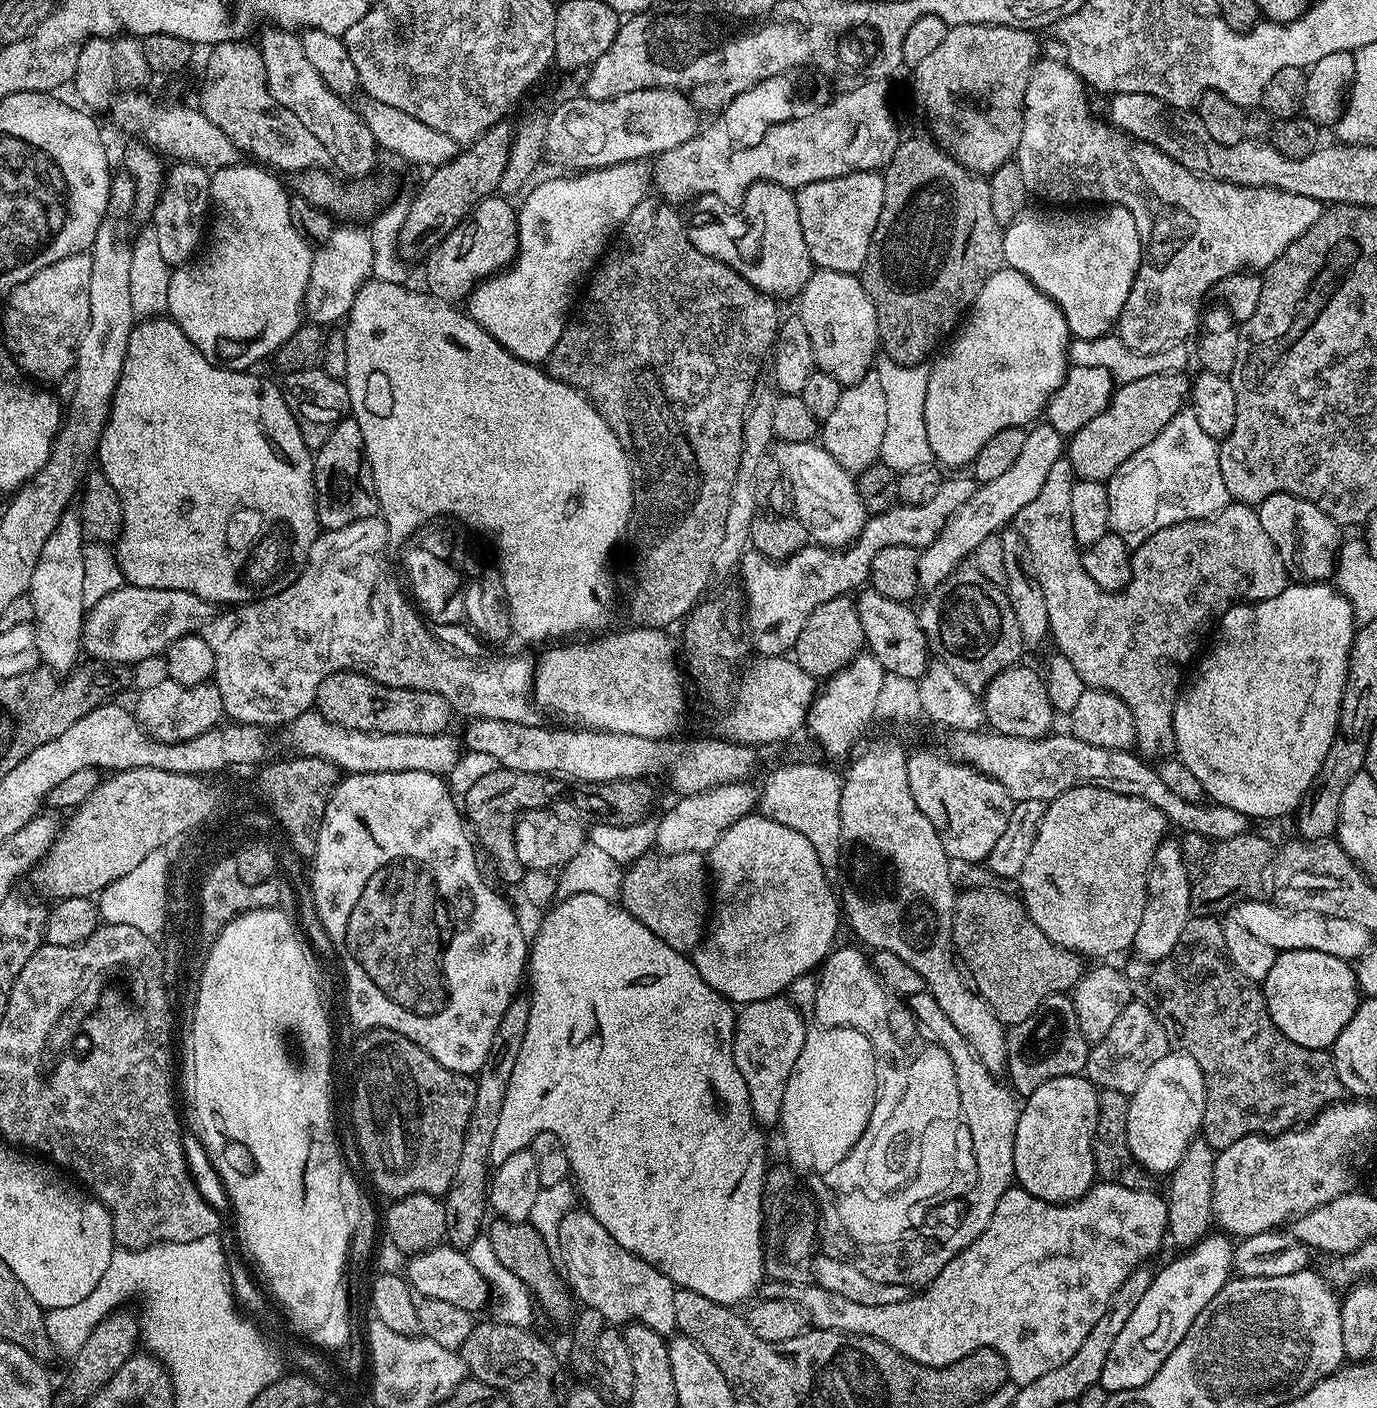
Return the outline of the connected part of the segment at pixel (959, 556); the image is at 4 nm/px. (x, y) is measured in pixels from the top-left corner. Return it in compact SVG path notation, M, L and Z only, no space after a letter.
M1040 423L1027 429L1026 443L1022 445L1022 454L1018 454L1014 466L1010 466L1010 470L1005 470L1000 477L994 478L994 482L979 485L976 493L966 502L966 506L959 508L948 519L938 538L934 538L934 542L930 542L930 546L920 552L918 574L921 589L937 588L951 572L957 571L962 562L971 557L978 542L1009 527L1015 521L1018 510L1027 506L1038 495L1038 490L1042 490L1042 482L1046 482L1050 466L1054 466L1054 462L1058 462L1065 455L1066 440L1062 433L1054 430L1052 424Z

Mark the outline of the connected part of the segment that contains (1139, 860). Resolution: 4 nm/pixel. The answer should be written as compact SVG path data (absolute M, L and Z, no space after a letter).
M1078 786L1074 790L1066 790L1066 794L1058 794L1058 798L1047 801L1044 817L1038 826L1038 834L1034 838L1034 846L1030 846L1030 854L1026 854L1026 862L1022 862L1022 870L1018 877L1018 883L1020 883L1018 896L1034 926L1038 926L1038 930L1042 930L1042 934L1046 934L1050 942L1075 952L1081 958L1089 958L1088 956L1112 958L1108 956L1114 955L1115 952L1129 951L1134 942L1134 934L1138 934L1138 922L1142 922L1142 910L1146 910L1150 862L1154 858L1154 850L1158 850L1158 846L1169 835L1168 831L1170 831L1168 817L1162 814L1162 810L1158 810L1158 806L1150 806L1150 802L1137 796L1114 794L1098 786Z

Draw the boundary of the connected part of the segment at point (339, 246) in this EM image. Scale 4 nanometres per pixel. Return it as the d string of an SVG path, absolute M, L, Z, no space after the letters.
M352 222L343 223L342 226L333 227L327 242L319 245L312 254L310 282L306 282L303 315L313 324L339 325L347 317L358 290L372 275L374 251L371 250L368 232Z

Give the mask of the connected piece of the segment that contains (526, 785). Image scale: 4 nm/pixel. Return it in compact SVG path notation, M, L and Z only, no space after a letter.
M497 766L494 774L486 774L462 798L462 812L470 825L471 833L486 855L492 859L496 872L512 886L519 885L526 871L518 862L518 850L514 842L514 830L522 812L532 808L547 808L560 792L561 781L551 775L538 773L518 773L509 768Z

